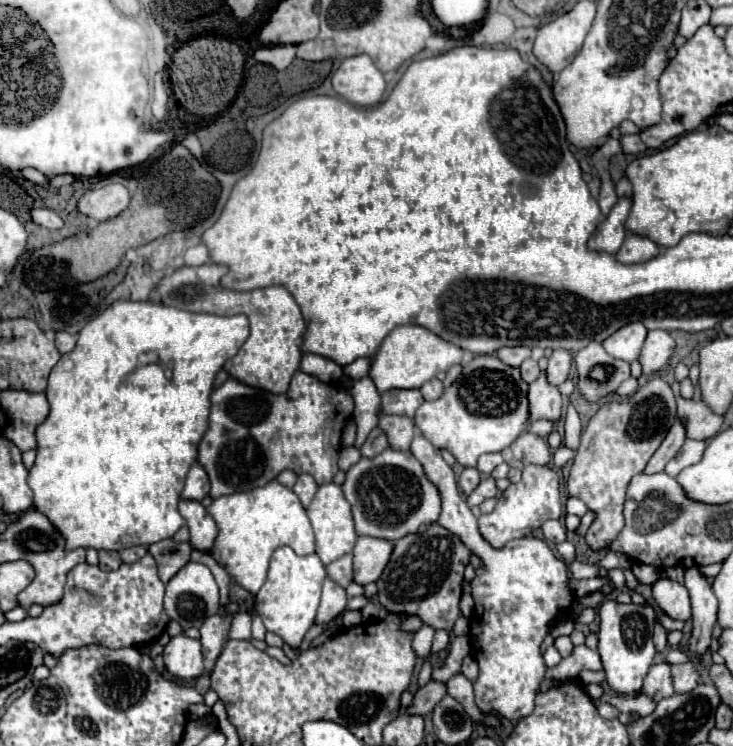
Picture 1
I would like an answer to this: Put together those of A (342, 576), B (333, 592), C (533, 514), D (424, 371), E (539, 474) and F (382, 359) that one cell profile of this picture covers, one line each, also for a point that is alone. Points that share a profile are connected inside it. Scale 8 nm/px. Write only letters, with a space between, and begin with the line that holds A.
A
B
C E
D F

